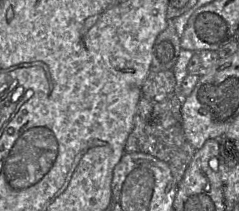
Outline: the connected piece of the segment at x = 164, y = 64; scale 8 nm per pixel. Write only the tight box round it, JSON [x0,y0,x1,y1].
[152,19,182,71]

